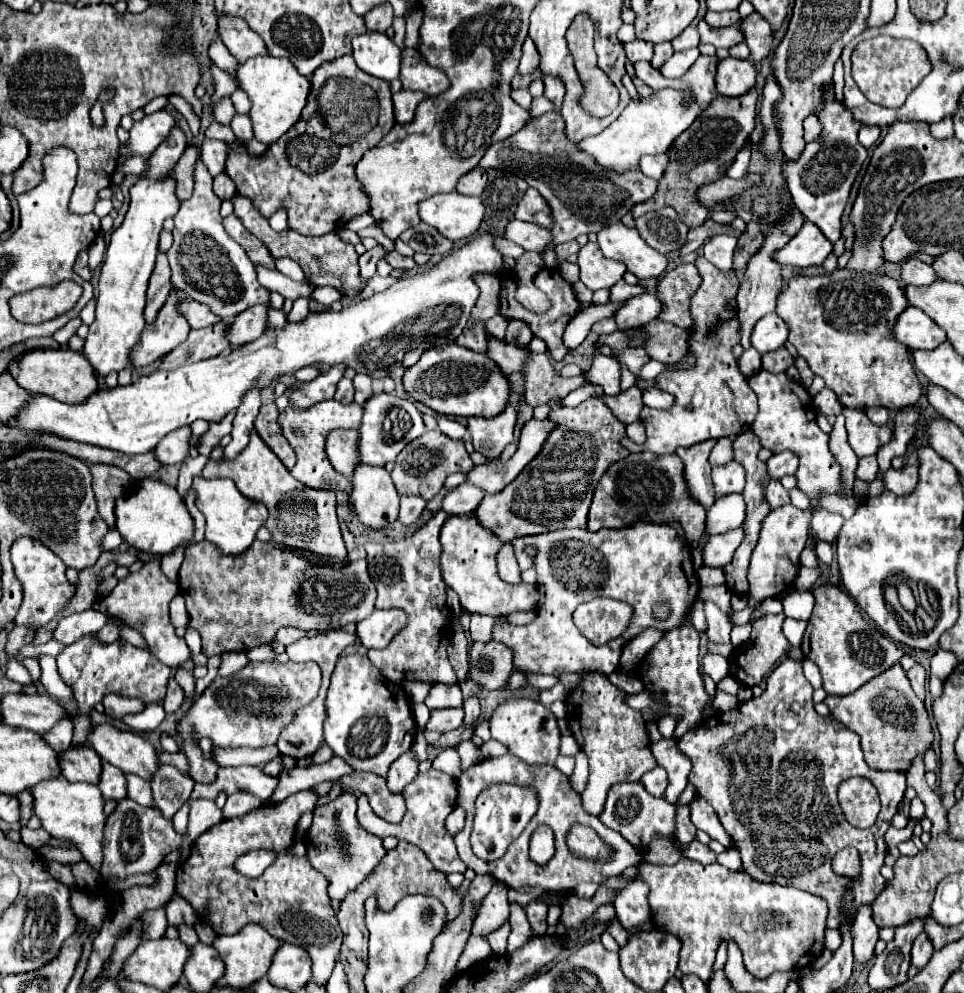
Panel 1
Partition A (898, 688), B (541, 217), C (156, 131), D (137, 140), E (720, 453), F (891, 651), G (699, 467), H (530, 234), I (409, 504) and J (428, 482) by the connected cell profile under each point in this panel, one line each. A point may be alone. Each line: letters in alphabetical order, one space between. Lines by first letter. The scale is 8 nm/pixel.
A
B
C D
E
F
G
H
I
J

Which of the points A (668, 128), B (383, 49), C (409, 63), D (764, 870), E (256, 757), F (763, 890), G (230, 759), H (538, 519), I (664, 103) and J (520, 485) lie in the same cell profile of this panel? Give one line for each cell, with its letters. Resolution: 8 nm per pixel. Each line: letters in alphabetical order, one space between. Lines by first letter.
A I
B
C
D
E G
F
H J

